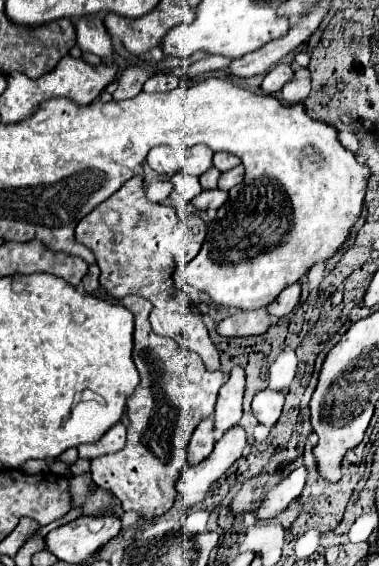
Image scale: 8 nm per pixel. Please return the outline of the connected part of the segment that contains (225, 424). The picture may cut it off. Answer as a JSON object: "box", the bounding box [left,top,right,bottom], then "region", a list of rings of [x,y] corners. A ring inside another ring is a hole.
{"box":[212,367,244,439],"region":[[[234,367],[230,371],[228,381],[222,385],[216,411],[212,415],[214,431],[218,433],[216,439],[220,439],[222,433],[226,433],[232,425],[236,425],[242,417],[242,395],[244,395],[244,369]]]}

